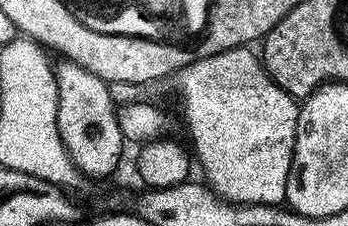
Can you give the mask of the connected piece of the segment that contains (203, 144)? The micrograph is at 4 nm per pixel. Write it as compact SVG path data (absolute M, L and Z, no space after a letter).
M249 48L228 50L195 60L195 64L177 73L176 82L181 102L185 105L185 122L193 137L192 153L195 158L197 153L201 161L204 181L212 186L220 198L226 198L229 202L282 205L297 139L298 99L273 83L273 77L266 72L260 57Z

